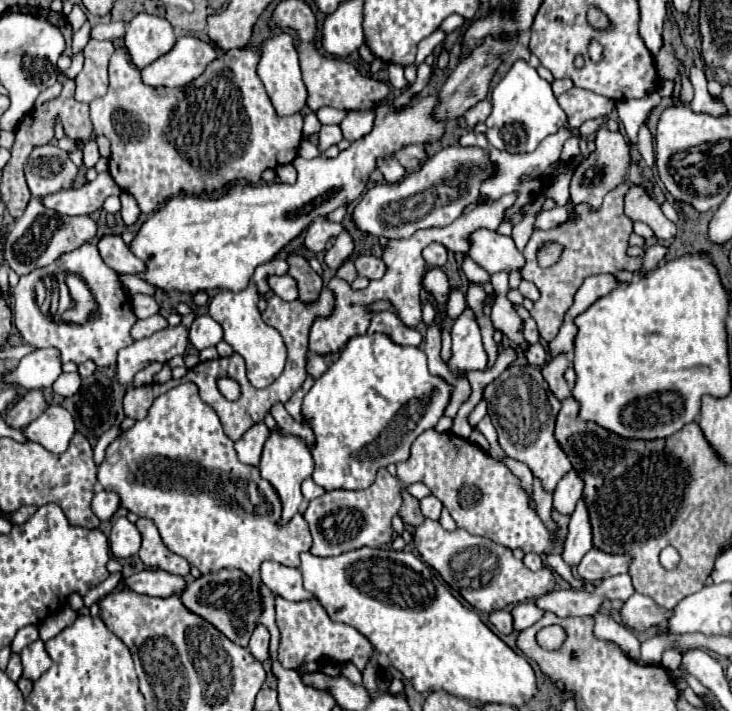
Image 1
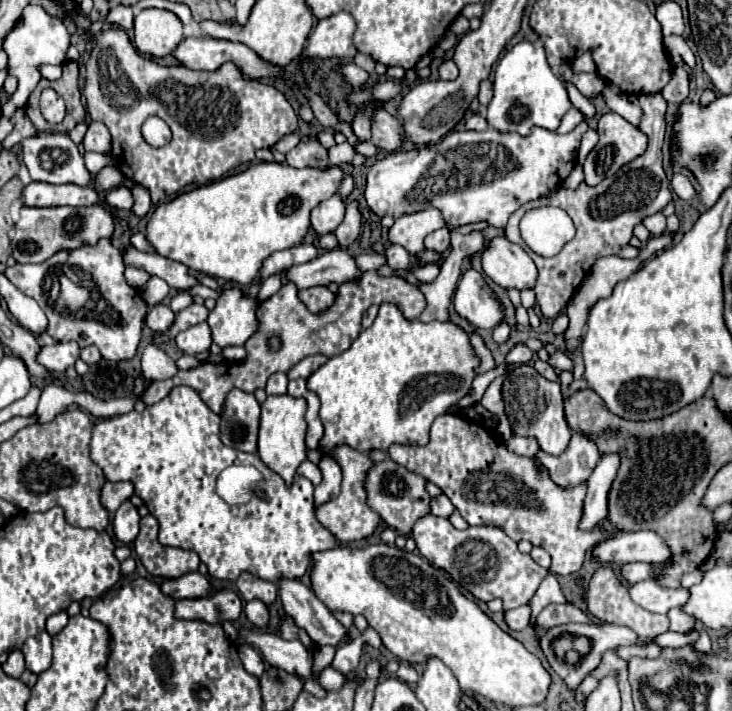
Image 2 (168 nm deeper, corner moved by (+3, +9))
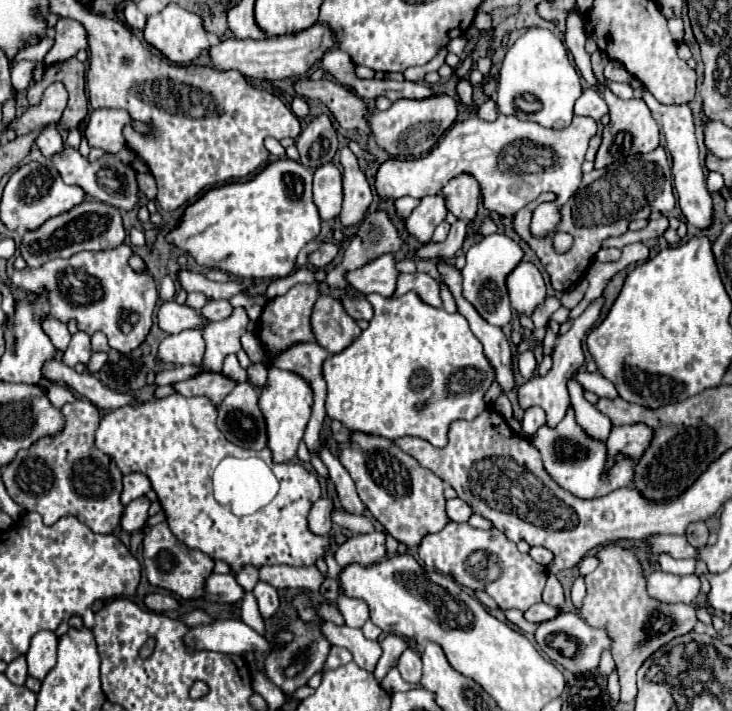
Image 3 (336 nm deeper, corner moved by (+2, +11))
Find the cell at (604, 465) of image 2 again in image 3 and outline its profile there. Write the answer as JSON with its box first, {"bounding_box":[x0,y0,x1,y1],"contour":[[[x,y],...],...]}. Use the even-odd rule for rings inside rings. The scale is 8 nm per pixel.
{"bounding_box":[607,424,653,458],"contour":[[[645,424],[613,428],[611,436],[607,438],[607,452],[611,452],[611,456],[615,456],[615,452],[623,452],[623,456],[639,458],[649,446],[651,436],[653,436],[653,430]]]}

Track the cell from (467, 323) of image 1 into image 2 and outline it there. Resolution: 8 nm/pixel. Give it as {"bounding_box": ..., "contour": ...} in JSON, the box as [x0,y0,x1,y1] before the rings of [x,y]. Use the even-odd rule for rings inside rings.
{"bounding_box":[454,270,506,328],"contour":[[[466,270],[454,294],[456,312],[474,328],[494,328],[504,320],[506,308],[478,270]]]}

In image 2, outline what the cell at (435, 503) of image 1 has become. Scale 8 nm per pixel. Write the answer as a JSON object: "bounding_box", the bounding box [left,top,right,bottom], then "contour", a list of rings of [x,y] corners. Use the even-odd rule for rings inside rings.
{"bounding_box":[430,496,456,518],"contour":[[[438,496],[438,498],[432,498],[432,502],[430,502],[430,506],[432,506],[432,514],[434,516],[444,516],[444,518],[448,518],[456,508],[454,508],[454,504],[448,500],[448,496]]]}

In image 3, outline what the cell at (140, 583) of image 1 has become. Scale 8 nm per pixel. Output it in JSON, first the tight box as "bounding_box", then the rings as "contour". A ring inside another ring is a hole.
{"bounding_box":[205,574,243,604],"contour":[[[211,574],[205,580],[205,600],[217,604],[233,604],[243,598],[243,590],[235,580],[235,574]]]}

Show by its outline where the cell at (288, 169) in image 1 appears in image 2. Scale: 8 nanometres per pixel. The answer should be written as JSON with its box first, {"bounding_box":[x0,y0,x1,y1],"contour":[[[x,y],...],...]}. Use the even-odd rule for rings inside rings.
{"bounding_box":[286,134,328,168],"contour":[[[308,134],[308,140],[300,140],[294,150],[286,154],[286,160],[294,168],[326,168],[328,166],[328,150],[316,140],[314,134]]]}

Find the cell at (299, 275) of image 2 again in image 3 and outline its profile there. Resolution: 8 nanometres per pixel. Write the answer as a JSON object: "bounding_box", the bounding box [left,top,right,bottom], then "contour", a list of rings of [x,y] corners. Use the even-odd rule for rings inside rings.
{"bounding_box":[347,254,399,296],"contour":[[[387,254],[375,258],[363,268],[355,268],[355,272],[347,272],[347,284],[351,284],[351,288],[363,294],[377,292],[381,296],[391,296],[395,290],[397,276],[399,272],[395,270],[393,254]]]}

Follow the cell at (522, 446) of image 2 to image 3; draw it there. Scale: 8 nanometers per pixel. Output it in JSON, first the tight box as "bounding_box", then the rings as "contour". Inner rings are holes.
{"bounding_box":[521,408,545,438],"contour":[[[529,408],[521,422],[521,434],[525,438],[531,438],[543,424],[545,424],[545,412],[541,408]]]}

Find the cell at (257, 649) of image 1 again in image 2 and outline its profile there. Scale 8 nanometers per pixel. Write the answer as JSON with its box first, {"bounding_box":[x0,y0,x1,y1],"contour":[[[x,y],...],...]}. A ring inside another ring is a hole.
{"bounding_box":[244,598,270,628],"contour":[[[258,598],[246,602],[244,612],[246,612],[246,618],[250,620],[250,624],[256,626],[256,628],[264,628],[268,624],[268,620],[270,620],[268,606],[262,600],[258,600]]]}

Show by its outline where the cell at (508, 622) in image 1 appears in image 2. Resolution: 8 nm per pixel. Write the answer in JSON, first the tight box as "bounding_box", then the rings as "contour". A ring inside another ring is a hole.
{"bounding_box":[504,606,532,630],"contour":[[[520,606],[504,612],[504,620],[512,630],[524,630],[526,626],[530,626],[530,614],[532,614],[530,606]]]}

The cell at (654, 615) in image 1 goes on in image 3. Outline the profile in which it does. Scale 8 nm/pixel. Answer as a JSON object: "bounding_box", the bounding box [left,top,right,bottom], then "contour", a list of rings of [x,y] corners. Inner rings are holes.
{"bounding_box":[647,572,699,604],"contour":[[[653,572],[647,576],[649,596],[663,600],[663,604],[691,604],[697,598],[699,588],[697,576],[673,576],[667,572]]]}

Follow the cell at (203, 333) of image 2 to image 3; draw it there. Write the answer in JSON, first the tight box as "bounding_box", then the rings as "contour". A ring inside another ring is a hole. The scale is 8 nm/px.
{"bounding_box":[157,328,205,366],"contour":[[[189,328],[189,330],[183,330],[179,334],[167,336],[159,344],[157,356],[163,364],[181,366],[181,364],[201,364],[203,352],[205,352],[205,344],[203,344],[201,330]]]}

